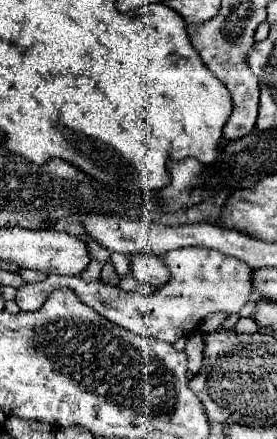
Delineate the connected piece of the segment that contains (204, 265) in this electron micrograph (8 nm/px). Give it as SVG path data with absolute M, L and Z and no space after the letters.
M184 247L170 251L162 259L170 269L170 281L156 289L156 293L150 297L106 285L104 281L86 283L76 275L48 275L48 279L42 283L28 283L26 287L18 289L16 303L22 311L38 311L52 293L52 289L62 285L70 287L86 305L96 309L108 321L126 327L136 335L176 343L180 337L188 337L190 333L194 333L206 315L218 311L238 313L254 295L252 269L236 257L206 247Z

